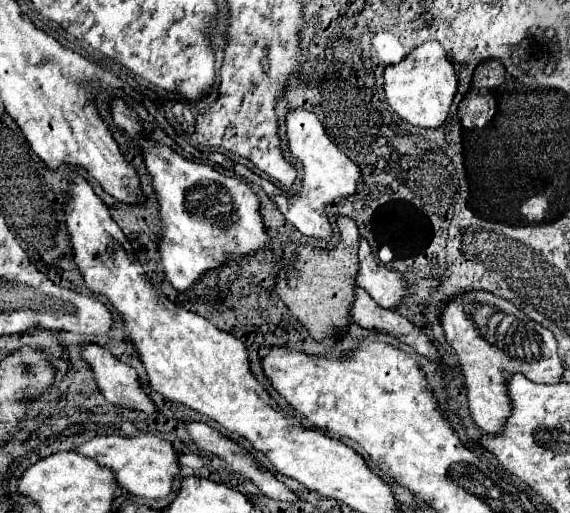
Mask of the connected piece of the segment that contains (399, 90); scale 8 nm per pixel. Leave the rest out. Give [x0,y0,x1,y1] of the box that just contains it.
[383,41,457,127]

